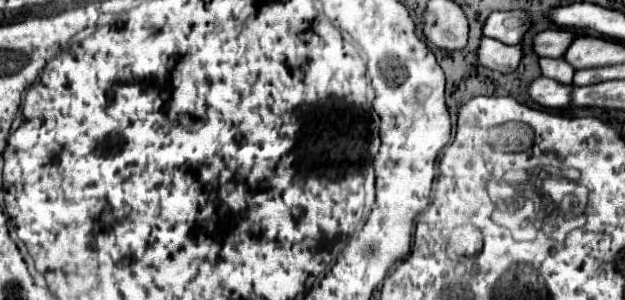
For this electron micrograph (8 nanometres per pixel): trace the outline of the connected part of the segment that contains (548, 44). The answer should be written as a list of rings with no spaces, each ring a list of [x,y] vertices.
[[[546,29],[532,37],[532,49],[538,57],[562,57],[562,51],[568,47],[570,39],[576,35],[562,29]]]

